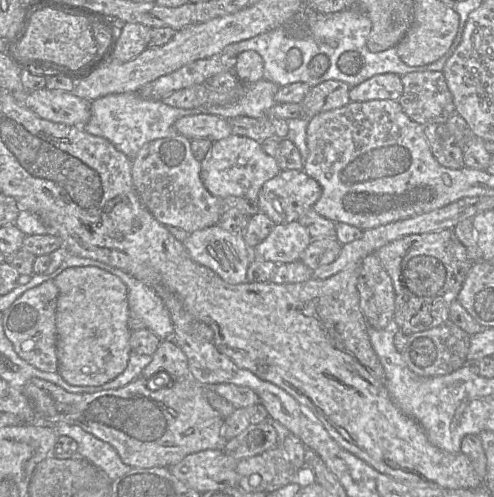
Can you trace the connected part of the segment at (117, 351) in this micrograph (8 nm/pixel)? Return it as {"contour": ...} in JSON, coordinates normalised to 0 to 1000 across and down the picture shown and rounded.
{"contour":[[[144,537],[109,561],[117,579],[113,606],[113,716],[117,751],[148,777],[198,777],[241,757],[257,738],[265,700],[259,644],[265,636],[255,573],[233,553],[202,539]]]}

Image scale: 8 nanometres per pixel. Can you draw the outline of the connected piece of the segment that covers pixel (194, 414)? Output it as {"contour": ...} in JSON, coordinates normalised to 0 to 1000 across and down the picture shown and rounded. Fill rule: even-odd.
{"contour":[[[320,746],[304,763],[281,759],[251,779],[190,791],[144,791],[81,761],[59,763],[47,787],[67,815],[77,845],[91,853],[134,851],[164,859],[194,881],[221,891],[249,932],[265,942],[344,940],[383,913],[453,899],[449,859],[453,843],[423,813],[413,777],[387,759],[356,761]]]}

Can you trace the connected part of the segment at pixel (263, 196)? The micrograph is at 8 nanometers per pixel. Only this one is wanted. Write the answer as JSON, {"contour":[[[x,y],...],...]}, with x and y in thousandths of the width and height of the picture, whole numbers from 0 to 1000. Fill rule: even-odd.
{"contour":[[[569,342],[530,374],[520,410],[559,453],[603,445],[652,390],[650,372],[615,342]]]}

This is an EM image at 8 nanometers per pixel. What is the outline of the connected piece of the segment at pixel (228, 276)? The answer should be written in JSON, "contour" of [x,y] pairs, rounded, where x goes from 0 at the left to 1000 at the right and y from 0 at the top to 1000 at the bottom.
{"contour":[[[435,451],[385,469],[370,493],[397,529],[427,541],[455,567],[468,573],[498,567],[500,543],[510,527],[510,501],[498,491],[490,471],[457,465]]]}

